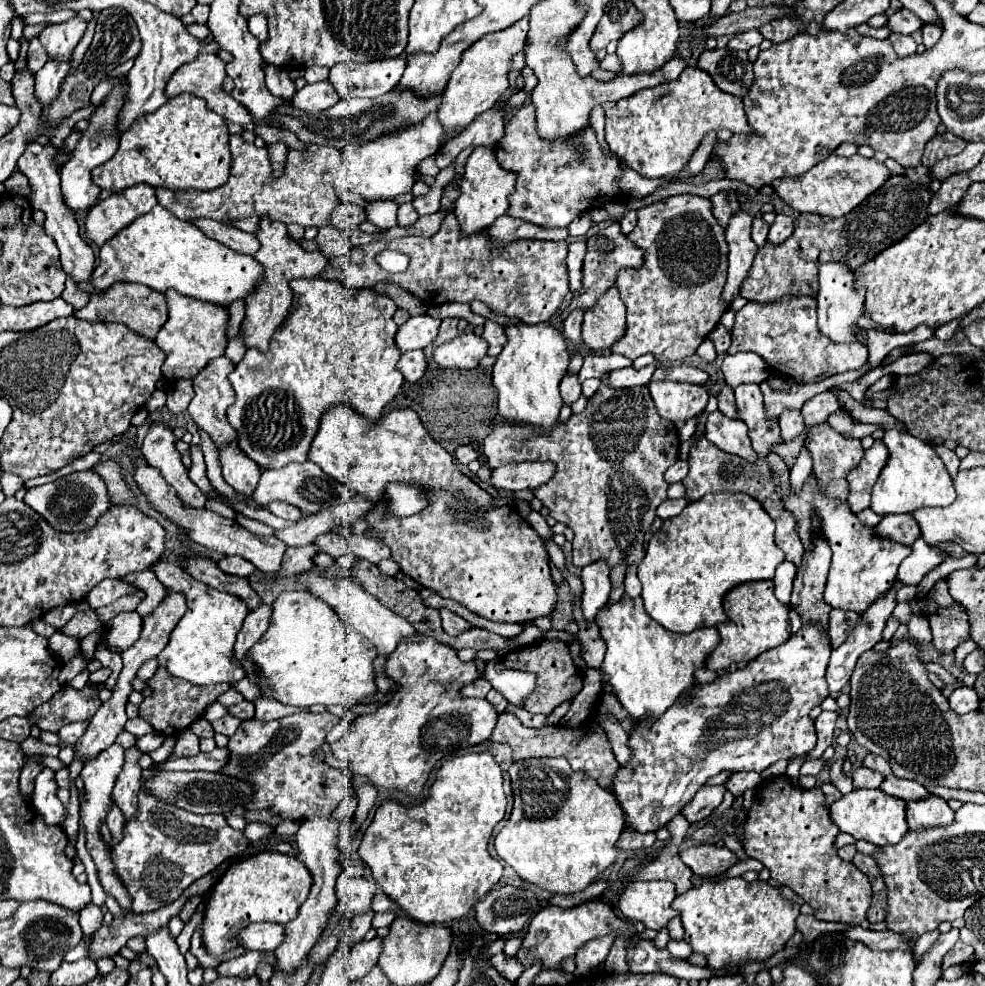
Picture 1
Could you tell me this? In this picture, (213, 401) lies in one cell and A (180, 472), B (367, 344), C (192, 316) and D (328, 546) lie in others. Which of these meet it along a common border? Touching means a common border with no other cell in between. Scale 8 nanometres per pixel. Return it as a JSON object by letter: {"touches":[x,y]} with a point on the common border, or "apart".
{"A":"apart","B":{"touches":[230,405]},"C":{"touches":[206,365]},"D":"apart"}

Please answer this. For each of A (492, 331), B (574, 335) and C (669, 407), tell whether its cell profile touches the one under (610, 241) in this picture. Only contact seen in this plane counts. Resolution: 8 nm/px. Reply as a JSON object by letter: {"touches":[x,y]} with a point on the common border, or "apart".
{"A":"apart","B":{"touches":[573,309]},"C":"apart"}

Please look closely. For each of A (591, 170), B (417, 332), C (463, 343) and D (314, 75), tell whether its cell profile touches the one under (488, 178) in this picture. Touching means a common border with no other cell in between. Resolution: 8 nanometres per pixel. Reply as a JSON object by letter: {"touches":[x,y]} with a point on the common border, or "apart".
{"A":{"touches":[509,172]},"B":"apart","C":"apart","D":"apart"}

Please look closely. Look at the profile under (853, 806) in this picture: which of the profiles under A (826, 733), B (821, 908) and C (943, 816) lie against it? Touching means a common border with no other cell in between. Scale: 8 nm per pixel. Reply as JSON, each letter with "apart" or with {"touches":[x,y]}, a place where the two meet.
{"A":"apart","B":{"touches":[832,821]},"C":{"touches":[905,815]}}

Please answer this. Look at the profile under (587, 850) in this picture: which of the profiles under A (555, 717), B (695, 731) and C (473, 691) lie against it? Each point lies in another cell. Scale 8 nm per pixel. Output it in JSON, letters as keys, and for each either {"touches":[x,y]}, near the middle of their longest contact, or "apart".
{"A":"apart","B":{"touches":[620,807]},"C":"apart"}

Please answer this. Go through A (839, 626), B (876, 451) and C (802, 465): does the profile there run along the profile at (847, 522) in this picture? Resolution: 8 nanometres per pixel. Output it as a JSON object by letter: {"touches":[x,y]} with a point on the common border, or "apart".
{"A":{"touches":[846,609]},"B":{"touches":[850,509]},"C":{"touches":[802,484]}}

